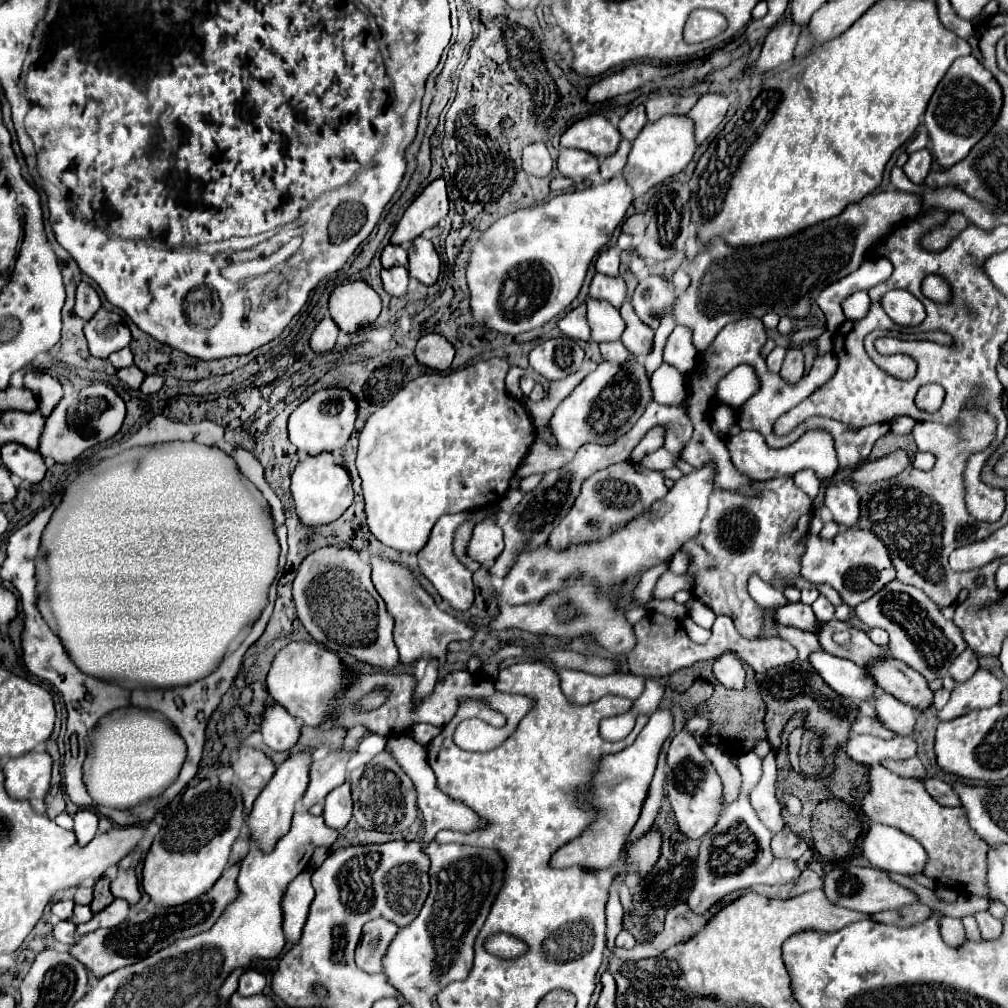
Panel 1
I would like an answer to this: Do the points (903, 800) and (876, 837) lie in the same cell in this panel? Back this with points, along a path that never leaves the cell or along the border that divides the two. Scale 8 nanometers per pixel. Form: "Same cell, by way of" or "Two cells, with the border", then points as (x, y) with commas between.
Two cells, with the border (870, 822), (898, 828), (901, 832), (915, 838), (919, 844), (922, 844), (928, 856), (924, 874)

